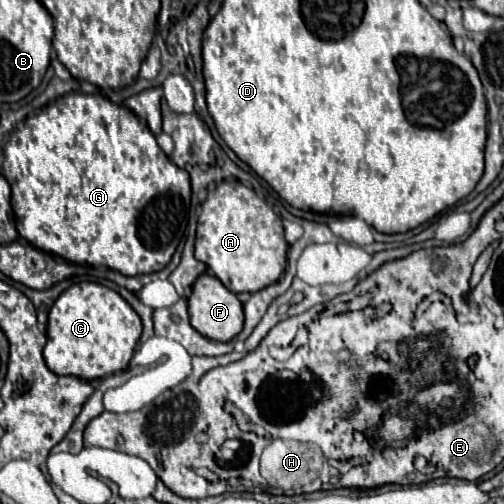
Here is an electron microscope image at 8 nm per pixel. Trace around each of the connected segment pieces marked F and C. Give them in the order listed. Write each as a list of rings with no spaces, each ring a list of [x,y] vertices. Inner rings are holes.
[[[209,272],[201,274],[197,282],[193,284],[191,296],[187,298],[189,302],[189,316],[191,316],[191,326],[201,332],[203,336],[217,340],[217,342],[229,342],[233,340],[241,330],[243,330],[243,304],[239,298],[227,290],[221,280]]]
[[[79,282],[69,286],[49,310],[43,356],[55,374],[97,380],[129,366],[141,330],[141,318],[115,290],[95,282]]]

